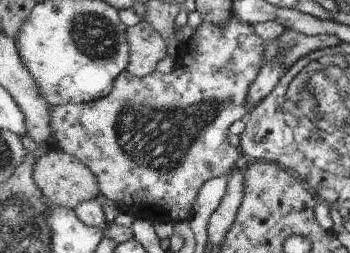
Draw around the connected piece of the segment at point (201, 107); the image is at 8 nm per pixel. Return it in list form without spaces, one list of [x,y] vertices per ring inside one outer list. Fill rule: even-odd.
[[[231,16],[222,28],[219,28],[212,21],[204,21],[193,32],[190,40],[190,51],[184,58],[184,63],[180,66],[175,66],[174,70],[169,74],[162,73],[156,69],[156,72],[151,72],[150,75],[139,79],[129,72],[125,72],[116,78],[108,96],[93,100],[93,102],[66,103],[51,108],[51,127],[56,137],[57,148],[83,161],[95,173],[99,180],[99,193],[102,196],[112,200],[116,207],[120,206],[122,212],[130,212],[130,214],[138,214],[138,212],[140,214],[156,214],[156,221],[172,221],[179,227],[186,224],[193,213],[195,200],[197,199],[196,194],[199,194],[203,184],[208,179],[229,175],[236,168],[238,150],[228,146],[228,128],[230,128],[230,124],[234,124],[242,116],[248,115],[247,96],[251,84],[255,82],[260,70],[262,70],[263,56],[264,52],[266,52],[266,41],[256,34],[251,25],[240,21],[235,16]]]

